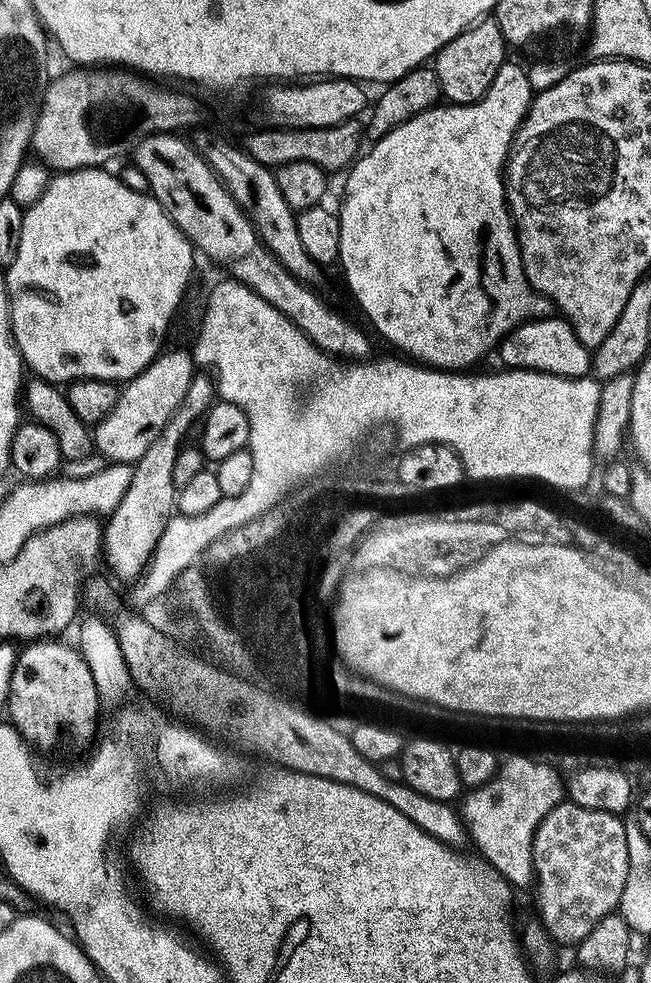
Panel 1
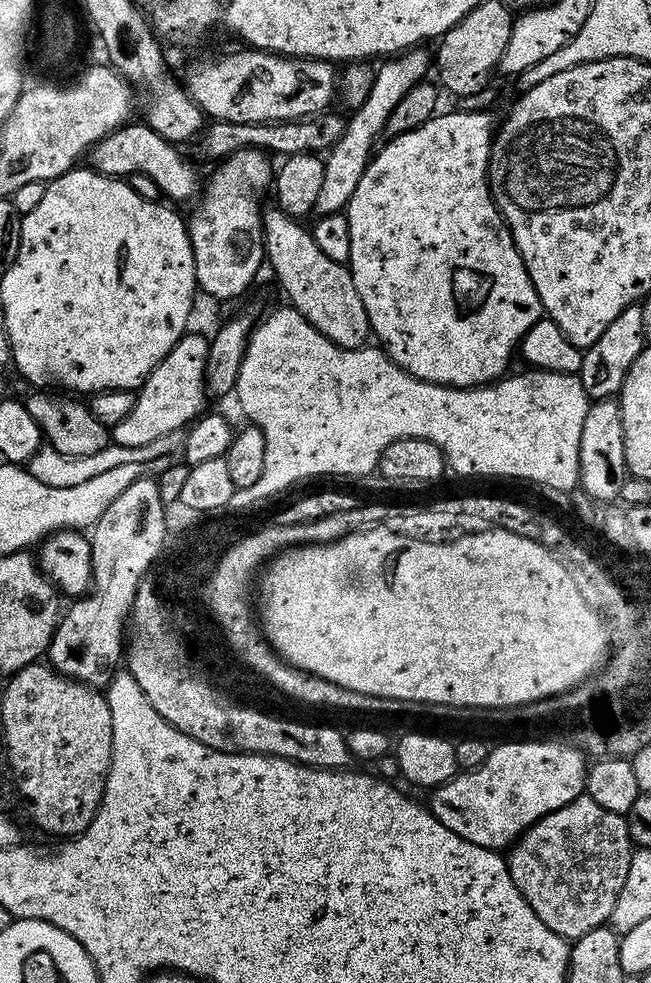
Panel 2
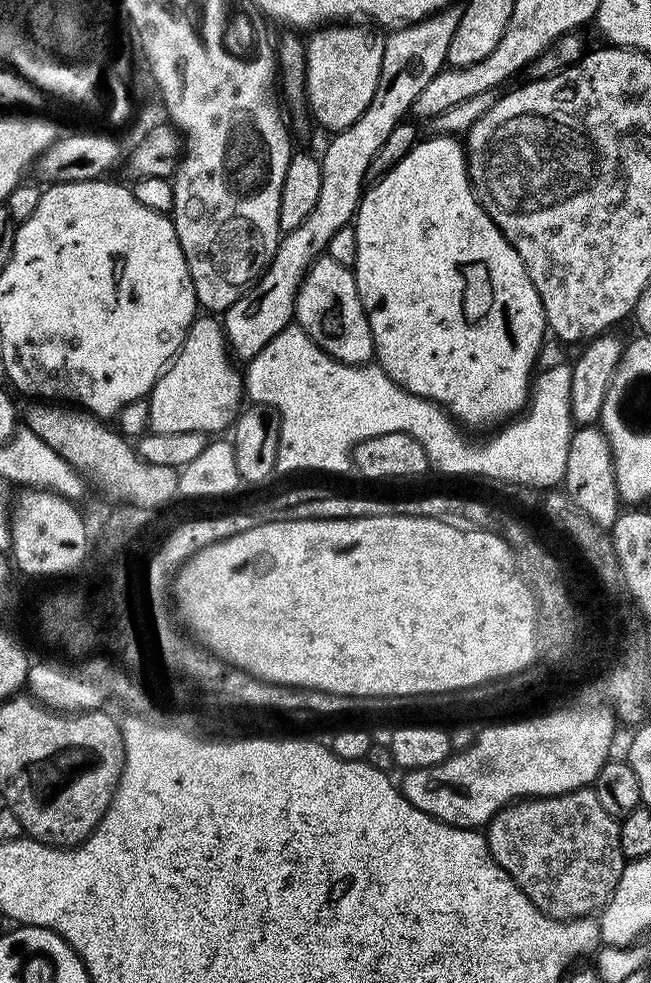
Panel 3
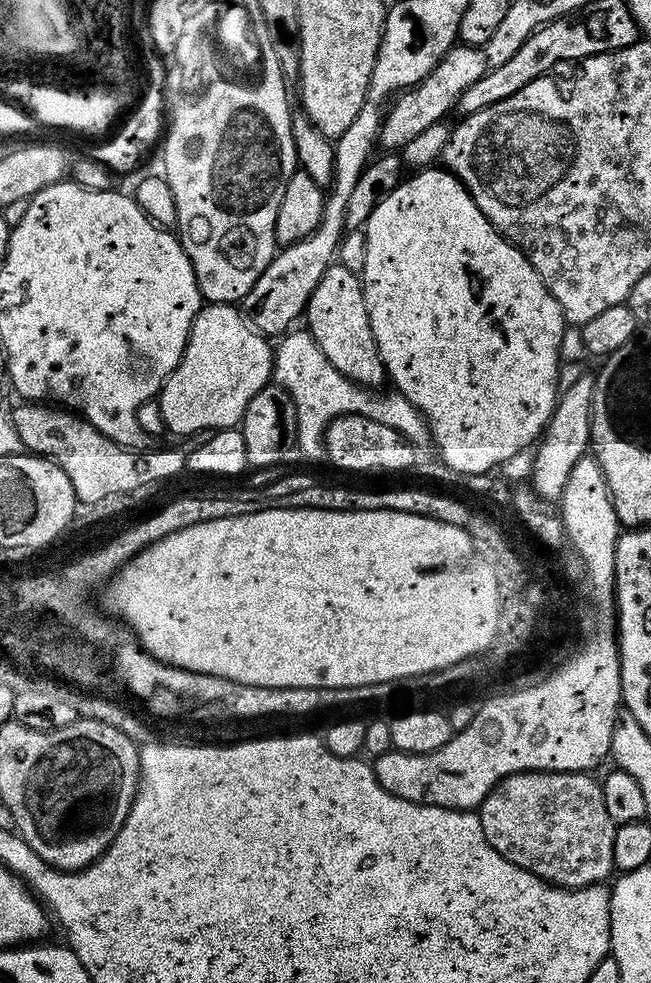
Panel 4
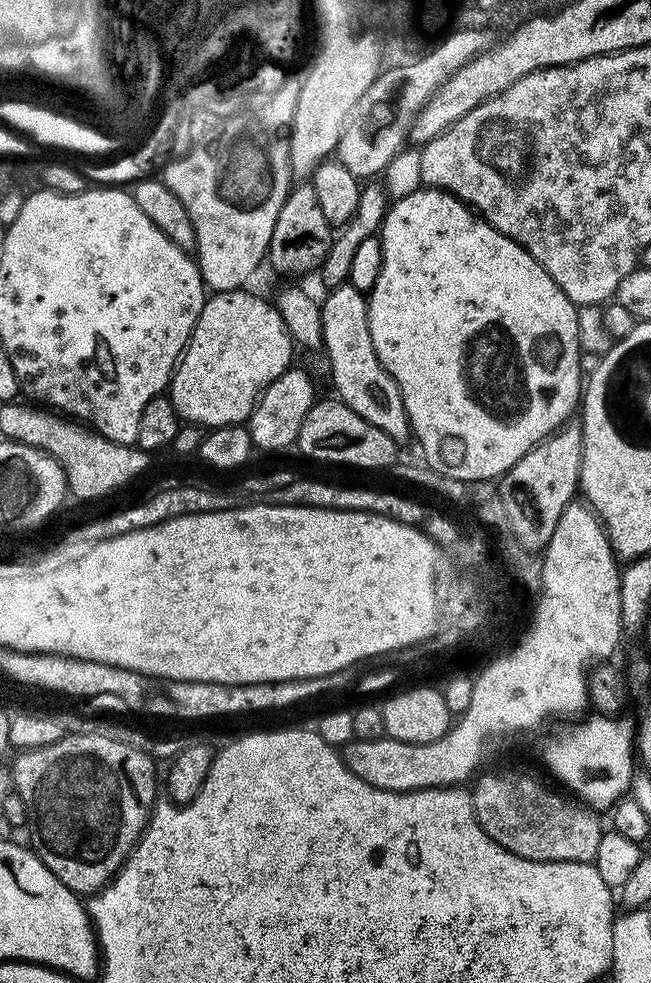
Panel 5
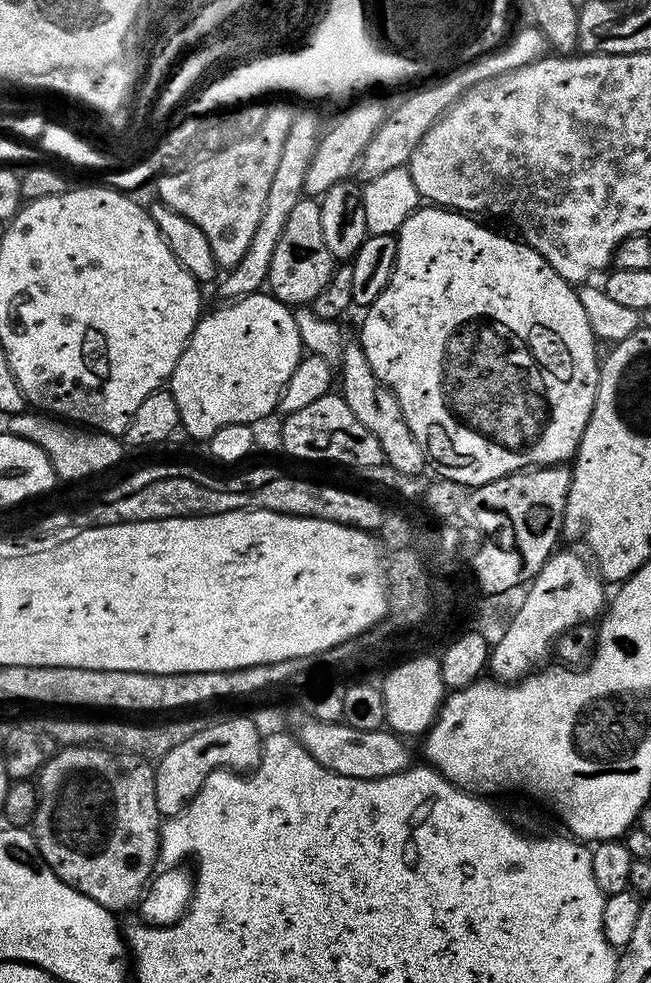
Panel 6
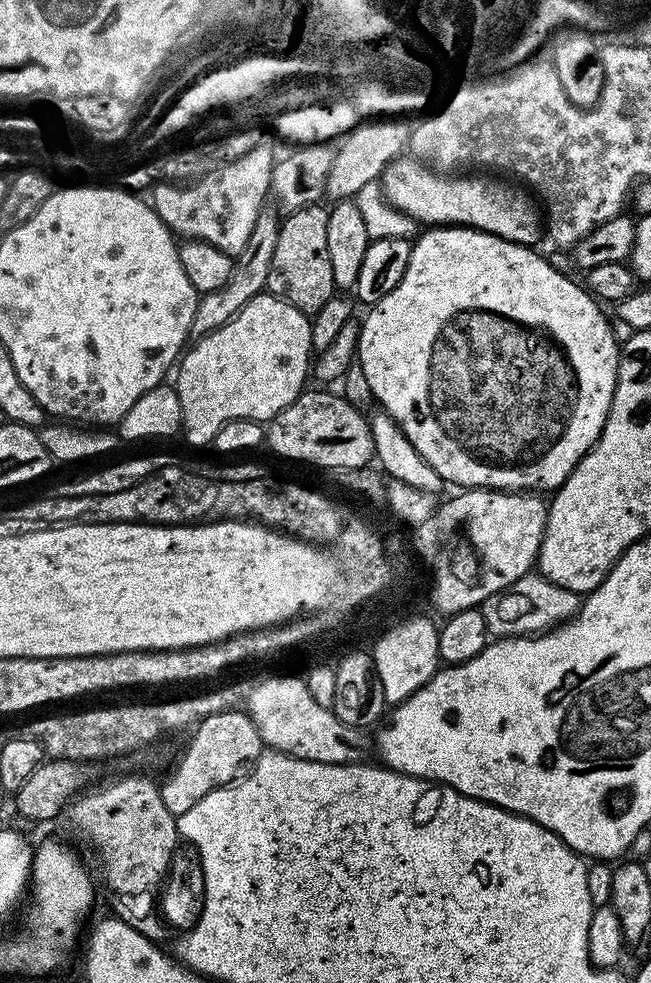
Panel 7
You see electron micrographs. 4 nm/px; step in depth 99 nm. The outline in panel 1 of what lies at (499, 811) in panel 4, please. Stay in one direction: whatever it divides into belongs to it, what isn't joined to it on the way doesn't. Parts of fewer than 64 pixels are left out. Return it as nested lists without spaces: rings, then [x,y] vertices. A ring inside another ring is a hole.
[[[562,802],[558,806],[554,806],[554,810],[550,810],[550,814],[546,814],[546,818],[542,818],[542,822],[532,839],[532,864],[536,868],[534,893],[536,892],[536,904],[540,907],[539,923],[544,925],[553,941],[559,942],[561,945],[564,943],[575,946],[580,943],[582,938],[586,938],[586,934],[590,934],[590,930],[594,930],[594,926],[598,922],[602,922],[602,918],[606,918],[606,914],[619,909],[622,890],[626,886],[626,878],[628,877],[628,863],[630,862],[630,854],[628,853],[630,837],[628,837],[628,832],[620,820],[623,819],[615,812],[586,810],[586,806],[578,806],[571,802]]]

